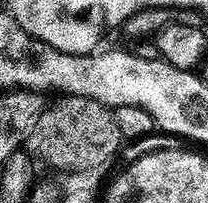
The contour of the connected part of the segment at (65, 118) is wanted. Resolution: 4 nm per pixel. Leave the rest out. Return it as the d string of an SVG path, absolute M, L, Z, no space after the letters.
M61 96L44 107L34 126L26 135L23 146L34 159L42 158L49 166L58 166L64 172L76 172L104 167L108 158L117 154L123 145L119 128L115 128L112 109L83 96Z

